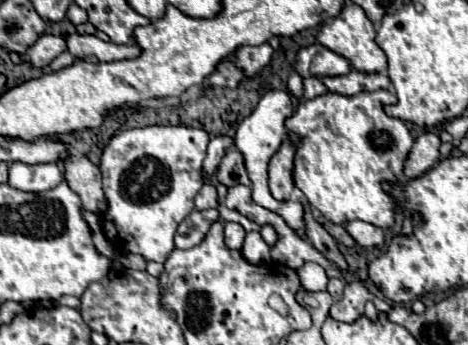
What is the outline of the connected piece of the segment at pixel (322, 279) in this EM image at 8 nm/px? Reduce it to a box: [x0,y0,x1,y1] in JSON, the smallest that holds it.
[300,264,328,292]

